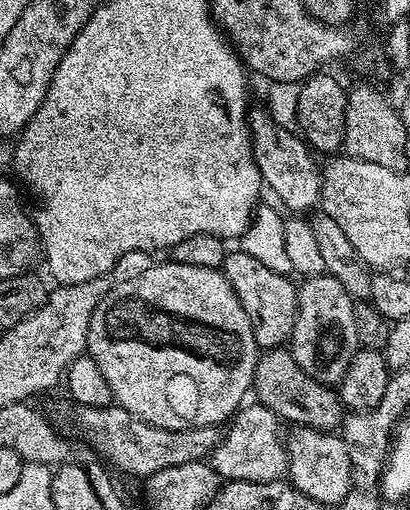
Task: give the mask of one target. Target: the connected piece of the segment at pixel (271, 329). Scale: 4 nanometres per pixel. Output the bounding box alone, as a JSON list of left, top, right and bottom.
[222,251,297,350]

